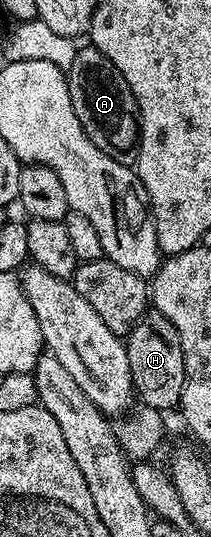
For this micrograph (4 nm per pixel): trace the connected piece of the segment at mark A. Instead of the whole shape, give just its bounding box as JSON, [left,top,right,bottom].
[66,44,140,166]

